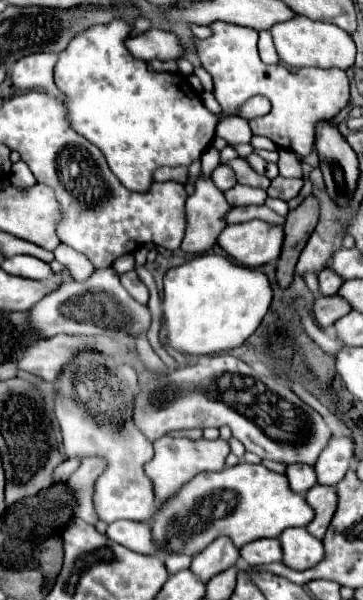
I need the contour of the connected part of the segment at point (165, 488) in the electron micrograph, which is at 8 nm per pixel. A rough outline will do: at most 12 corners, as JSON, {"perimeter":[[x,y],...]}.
{"perimeter":[[162,436],[144,466],[156,508],[200,472],[222,470],[230,444]]}

